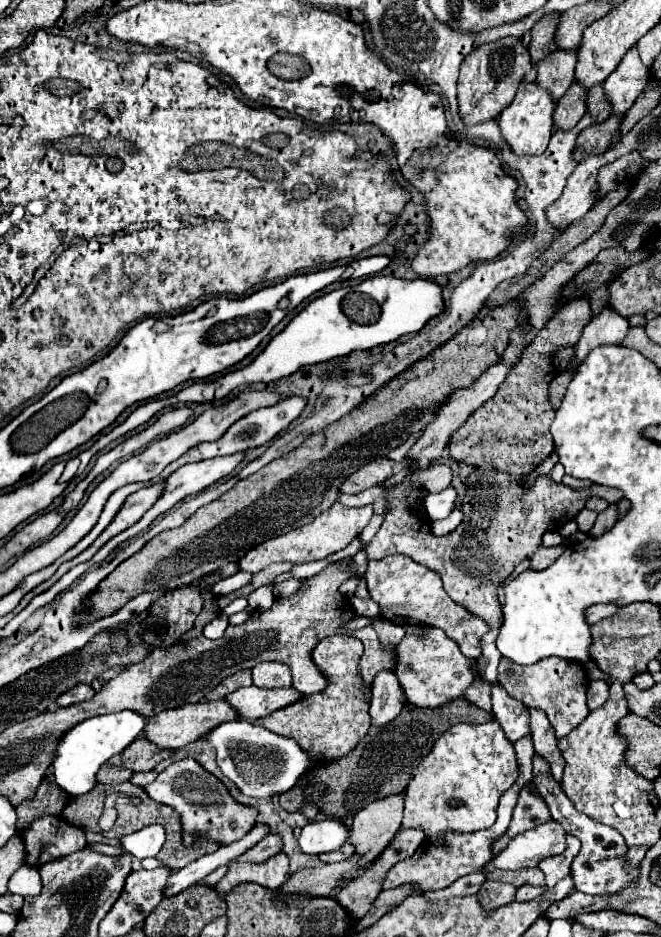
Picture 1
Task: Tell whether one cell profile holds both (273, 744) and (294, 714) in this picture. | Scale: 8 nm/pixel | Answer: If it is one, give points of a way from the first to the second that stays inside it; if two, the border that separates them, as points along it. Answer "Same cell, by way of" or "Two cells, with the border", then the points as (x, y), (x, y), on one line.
Two cells, with the border (254, 722), (254, 724), (266, 727), (279, 735), (296, 739), (297, 743), (300, 743), (300, 746), (314, 757), (315, 765)

